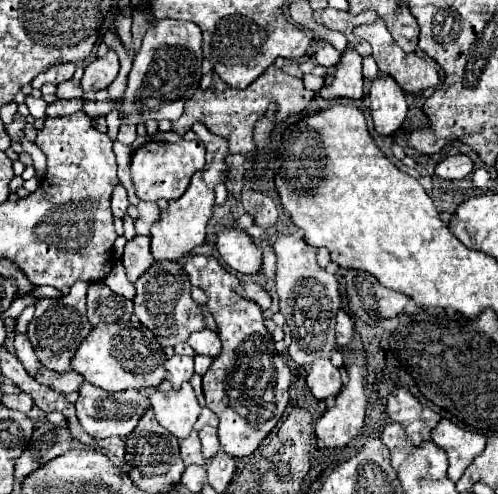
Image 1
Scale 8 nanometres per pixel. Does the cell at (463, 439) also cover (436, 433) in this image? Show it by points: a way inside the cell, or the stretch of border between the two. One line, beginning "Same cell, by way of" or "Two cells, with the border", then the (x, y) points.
Same cell, by way of (447, 440)

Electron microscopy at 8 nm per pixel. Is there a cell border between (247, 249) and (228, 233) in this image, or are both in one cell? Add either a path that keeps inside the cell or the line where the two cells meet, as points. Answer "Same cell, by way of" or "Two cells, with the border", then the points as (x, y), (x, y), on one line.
Same cell, by way of (233, 247)

